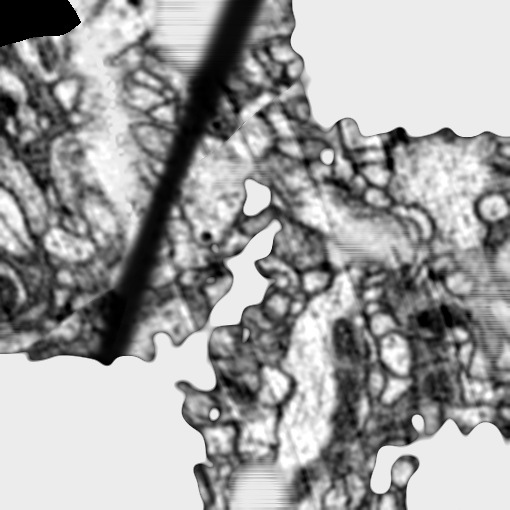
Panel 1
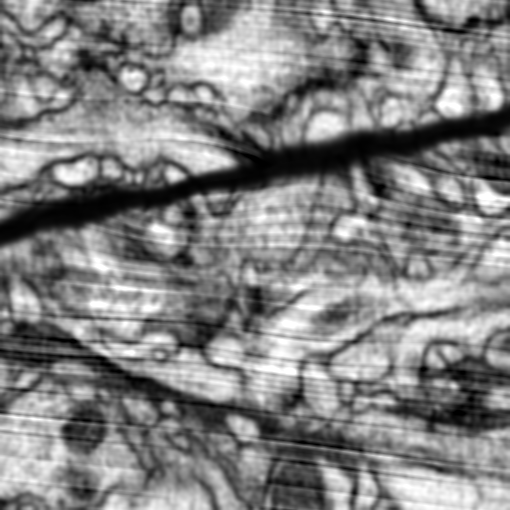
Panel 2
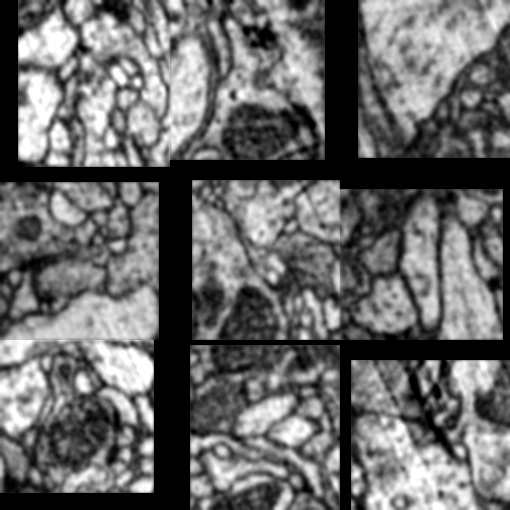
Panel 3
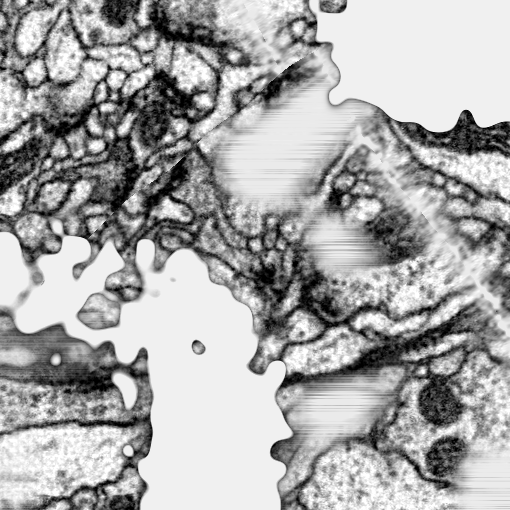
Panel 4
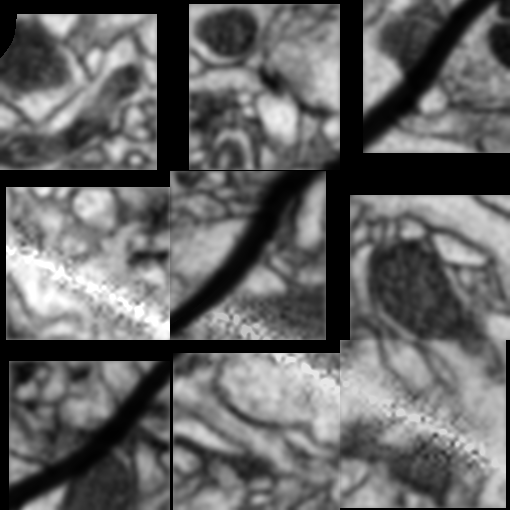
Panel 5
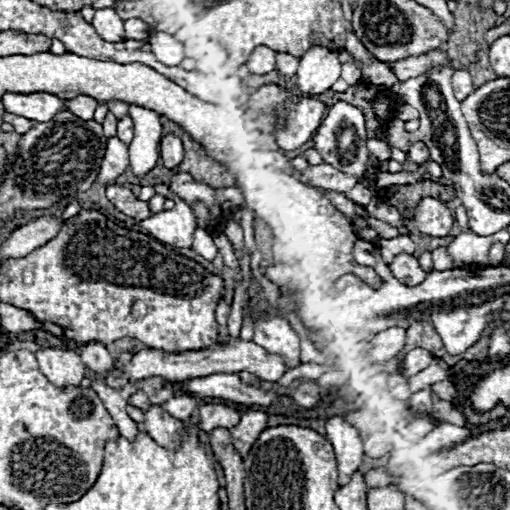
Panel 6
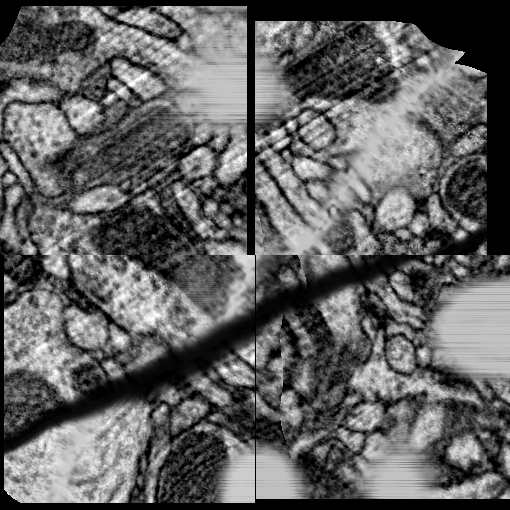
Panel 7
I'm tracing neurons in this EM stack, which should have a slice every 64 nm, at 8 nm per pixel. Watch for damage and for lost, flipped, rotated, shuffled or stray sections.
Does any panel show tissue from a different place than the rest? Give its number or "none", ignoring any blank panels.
3

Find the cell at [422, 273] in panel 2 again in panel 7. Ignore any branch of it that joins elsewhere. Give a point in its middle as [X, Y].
[400, 352]

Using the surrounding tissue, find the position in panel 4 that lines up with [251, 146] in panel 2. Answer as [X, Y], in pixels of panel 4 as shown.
[302, 67]

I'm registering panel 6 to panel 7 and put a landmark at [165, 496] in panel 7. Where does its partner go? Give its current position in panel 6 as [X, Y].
[256, 505]

